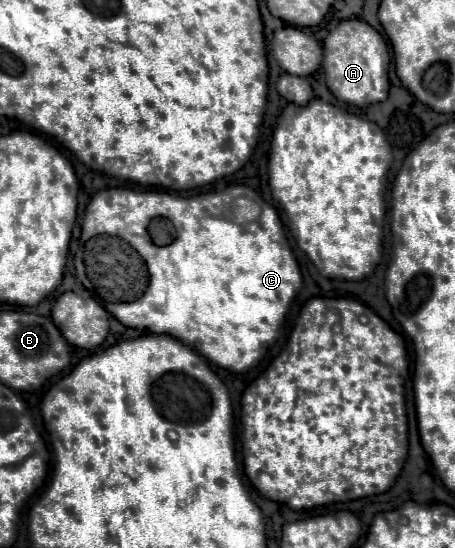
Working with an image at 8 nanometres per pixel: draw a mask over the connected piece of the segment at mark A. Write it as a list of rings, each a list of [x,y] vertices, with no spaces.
[[[342,20],[324,40],[324,76],[330,92],[356,108],[364,108],[388,98],[388,44],[384,38],[364,20]]]

